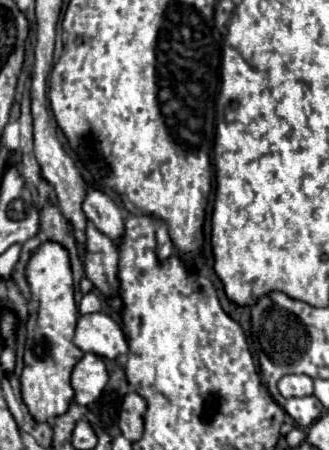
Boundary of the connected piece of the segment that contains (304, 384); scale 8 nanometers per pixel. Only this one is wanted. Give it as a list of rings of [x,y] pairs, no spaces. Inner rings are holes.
[[[287,374],[279,380],[281,394],[295,394],[295,396],[309,396],[313,394],[313,380],[305,374]]]

